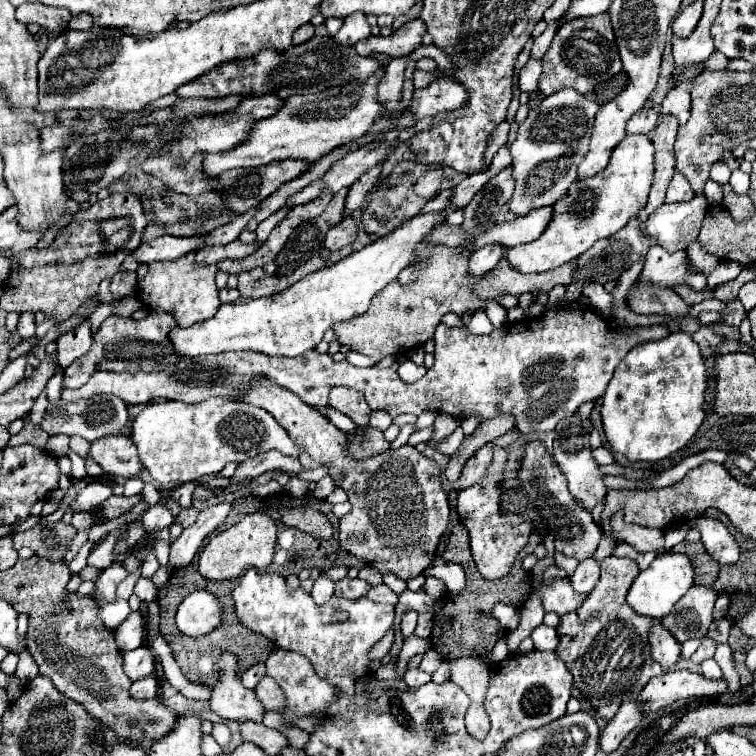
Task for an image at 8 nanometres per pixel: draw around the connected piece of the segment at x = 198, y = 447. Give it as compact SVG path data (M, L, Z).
M210 398L202 404L182 404L182 402L148 404L134 420L132 438L138 446L142 464L158 484L184 484L198 480L200 476L206 474L218 474L230 462L240 464L268 450L278 450L292 458L300 456L300 446L288 436L288 432L274 420L270 412L246 402L236 402L232 398Z

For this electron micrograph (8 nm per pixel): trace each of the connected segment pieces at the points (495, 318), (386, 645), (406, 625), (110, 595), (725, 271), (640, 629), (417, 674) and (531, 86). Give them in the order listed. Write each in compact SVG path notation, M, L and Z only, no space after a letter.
M490 302L486 306L486 316L490 318L490 322L494 324L494 328L500 328L506 324L506 310L498 304L498 302Z
M390 630L378 644L374 644L374 648L370 648L370 658L372 660L382 660L388 654L392 642L394 642L394 630Z
M406 612L404 614L404 618L402 618L402 634L404 634L404 638L414 632L416 620L418 620L418 614L416 612Z
M112 562L110 568L102 570L98 582L96 582L96 596L102 600L116 600L116 588L118 584L128 576L122 562Z
M720 262L718 264L718 268L714 270L714 272L710 272L708 274L708 282L710 282L710 288L714 290L716 286L720 286L720 284L724 284L724 282L728 282L728 280L734 280L740 272L742 272L742 264L738 264L738 262Z
M610 556L602 562L598 586L574 612L564 614L556 626L560 638L556 656L566 662L566 668L574 676L574 686L580 690L582 698L592 704L596 716L604 720L614 718L624 700L638 696L652 676L664 672L662 666L650 656L648 634L652 618L634 614L626 604L628 588L638 572L640 568L634 560Z
M418 668L408 670L408 672L404 674L404 682L406 682L406 686L408 686L410 690L418 690L418 688L420 688L420 682L428 682L428 680L430 680L430 674L426 674L426 672L418 670Z
M528 60L528 64L520 70L520 90L534 92L538 88L538 78L542 74L542 60Z

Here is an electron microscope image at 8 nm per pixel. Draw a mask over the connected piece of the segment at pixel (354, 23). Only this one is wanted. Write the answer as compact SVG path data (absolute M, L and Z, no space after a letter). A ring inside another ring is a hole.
M354 12L344 18L342 28L334 36L334 42L342 44L342 46L354 46L358 40L366 40L368 36L370 36L370 26L368 26L366 14Z

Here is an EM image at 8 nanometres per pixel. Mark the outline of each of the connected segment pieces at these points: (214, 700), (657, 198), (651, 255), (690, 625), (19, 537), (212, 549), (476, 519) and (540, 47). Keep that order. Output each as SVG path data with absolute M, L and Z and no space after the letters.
M224 652L220 658L220 682L214 686L210 706L212 710L226 720L250 720L262 722L266 708L256 698L256 694L242 686L236 676L236 658L230 652Z
M666 116L666 118L660 120L660 124L654 128L654 134L652 134L652 144L656 148L656 162L654 162L656 170L654 170L654 180L652 180L652 188L650 188L650 194L648 194L646 208L640 214L640 230L646 238L648 238L648 234L644 230L644 222L656 210L656 206L664 204L664 196L666 196L670 176L674 176L676 130L678 130L678 120L672 118L672 116Z
M650 246L636 286L652 284L662 288L673 288L677 284L688 284L694 290L704 290L708 286L706 276L700 272L688 272L687 268L686 250L666 252L660 246Z
M692 586L678 604L674 604L672 612L660 618L662 626L678 640L686 642L690 638L706 636L712 624L712 608L716 602L716 592L704 586Z
M54 522L54 524L44 524L44 528L38 524L26 532L14 534L12 538L14 538L16 550L20 550L22 546L28 546L40 558L58 562L58 560L64 560L76 532L78 530L72 524Z
M246 514L238 524L210 538L200 552L200 574L208 580L232 580L242 576L248 568L264 570L270 566L276 548L276 524L268 514Z
M494 448L494 460L492 460L486 476L478 484L474 484L458 494L458 516L468 530L472 558L476 562L478 572L488 580L504 578L510 572L518 552L526 546L530 530L532 530L532 520L528 514L508 516L508 514L502 514L502 510L500 510L500 500L502 500L502 492L504 492L502 474L504 474L506 462L508 462L506 450Z
M560 20L552 22L552 24L546 28L546 32L544 32L542 36L534 38L534 44L532 44L532 50L530 50L530 58L542 58L542 56L546 54L548 46L550 46L550 42L552 42L556 30L558 30L558 24L560 24Z

